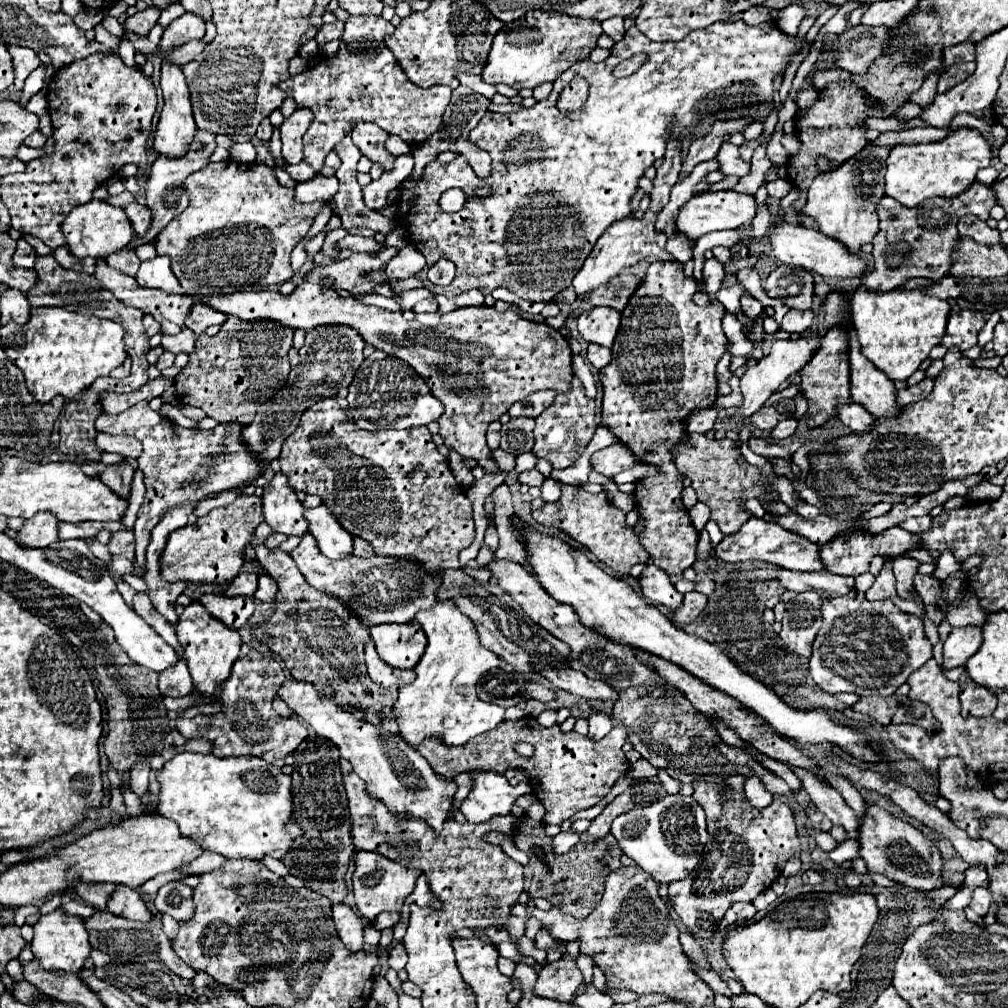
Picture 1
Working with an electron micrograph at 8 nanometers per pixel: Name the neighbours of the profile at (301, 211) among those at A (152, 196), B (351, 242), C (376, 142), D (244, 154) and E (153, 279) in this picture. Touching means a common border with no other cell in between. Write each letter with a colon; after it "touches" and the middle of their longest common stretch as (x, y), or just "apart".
A: touches (187, 203)
B: apart
C: apart
D: touches (242, 162)
E: touches (172, 269)

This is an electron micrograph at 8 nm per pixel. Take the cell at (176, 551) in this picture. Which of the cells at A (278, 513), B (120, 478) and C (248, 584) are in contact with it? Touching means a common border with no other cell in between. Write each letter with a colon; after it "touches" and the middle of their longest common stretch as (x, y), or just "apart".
A: touches (261, 509)
B: apart
C: touches (234, 578)

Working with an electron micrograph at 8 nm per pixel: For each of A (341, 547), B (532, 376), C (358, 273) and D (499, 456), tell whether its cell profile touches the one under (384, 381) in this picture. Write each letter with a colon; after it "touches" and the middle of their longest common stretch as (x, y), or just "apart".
A: apart
B: touches (418, 375)
C: apart
D: apart

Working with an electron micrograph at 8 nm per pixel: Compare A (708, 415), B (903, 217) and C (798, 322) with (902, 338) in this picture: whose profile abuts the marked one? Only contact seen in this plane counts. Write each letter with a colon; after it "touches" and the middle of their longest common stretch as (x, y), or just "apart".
A: apart
B: touches (879, 290)
C: apart

